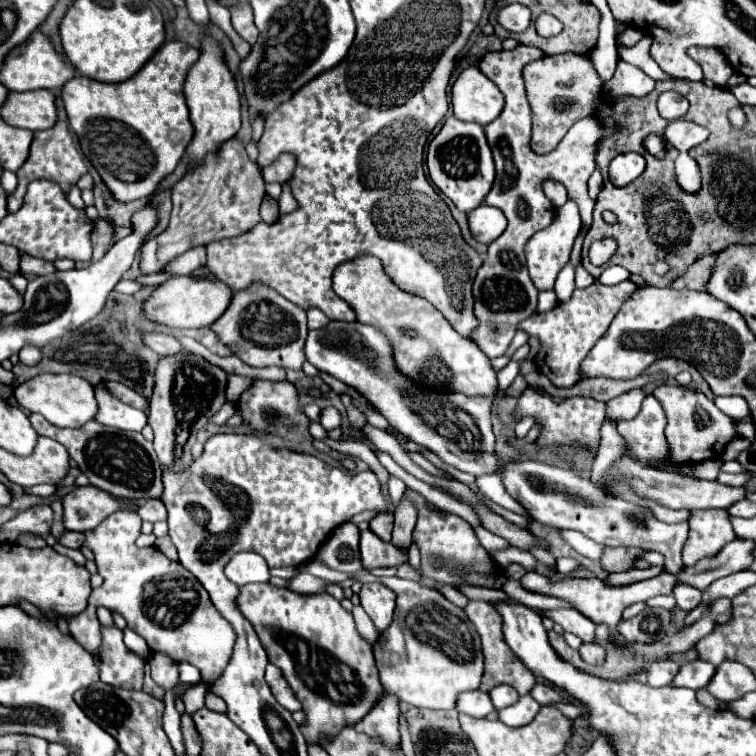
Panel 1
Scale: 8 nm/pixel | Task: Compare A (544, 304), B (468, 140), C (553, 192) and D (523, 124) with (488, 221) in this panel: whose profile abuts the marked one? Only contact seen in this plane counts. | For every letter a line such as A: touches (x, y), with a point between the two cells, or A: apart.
A: apart
B: touches (475, 207)
C: apart
D: touches (504, 215)

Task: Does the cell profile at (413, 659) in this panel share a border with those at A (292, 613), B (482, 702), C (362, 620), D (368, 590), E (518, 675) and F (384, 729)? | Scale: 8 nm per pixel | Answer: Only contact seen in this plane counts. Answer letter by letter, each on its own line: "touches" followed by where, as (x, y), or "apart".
A: touches (376, 669)
B: touches (462, 692)
C: touches (379, 638)
D: touches (395, 598)
E: touches (481, 644)
F: touches (393, 694)

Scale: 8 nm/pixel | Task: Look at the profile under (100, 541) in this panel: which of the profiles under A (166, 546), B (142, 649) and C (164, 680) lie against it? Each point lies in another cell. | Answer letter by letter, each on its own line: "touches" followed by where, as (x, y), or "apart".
A: touches (164, 553)
B: touches (140, 636)
C: touches (166, 655)

